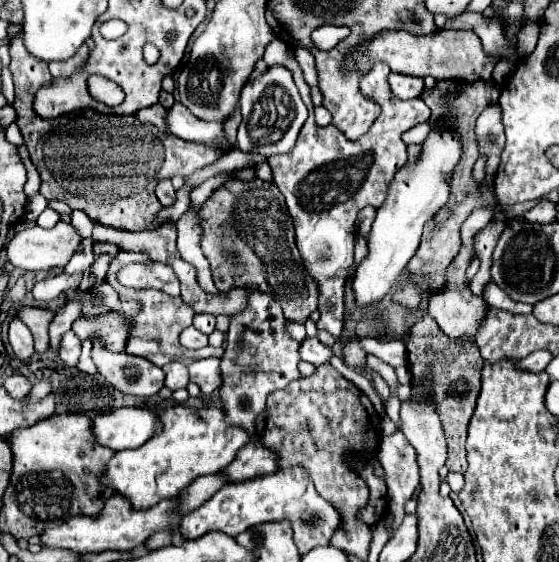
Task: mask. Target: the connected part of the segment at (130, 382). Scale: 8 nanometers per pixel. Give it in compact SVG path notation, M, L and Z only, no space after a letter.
M90 336L92 340L92 360L98 372L120 392L132 396L154 396L164 386L164 370L126 352L110 352L102 346L102 340Z

